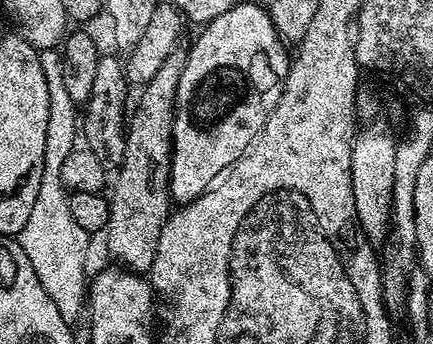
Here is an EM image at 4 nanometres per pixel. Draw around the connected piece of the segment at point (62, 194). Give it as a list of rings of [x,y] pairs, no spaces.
[[[54,48],[45,49],[39,52],[39,61],[45,70],[45,86],[49,86],[49,126],[45,130],[45,166],[41,174],[37,202],[33,202],[33,211],[30,212],[25,226],[19,231],[17,239],[25,258],[29,258],[29,266],[33,266],[33,274],[37,274],[37,282],[41,282],[45,294],[49,294],[49,298],[53,301],[53,306],[57,306],[61,318],[65,318],[67,324],[74,325],[75,319],[82,312],[84,315],[85,303],[89,298],[89,276],[87,280],[89,233],[81,230],[81,226],[77,226],[77,222],[73,219],[73,214],[69,214],[69,202],[67,201],[69,189],[61,182],[61,162],[65,162],[65,158],[69,158],[69,154],[77,146],[75,131],[78,130],[79,124],[81,128],[81,112],[73,102],[73,98],[69,98],[67,93],[62,55]]]

